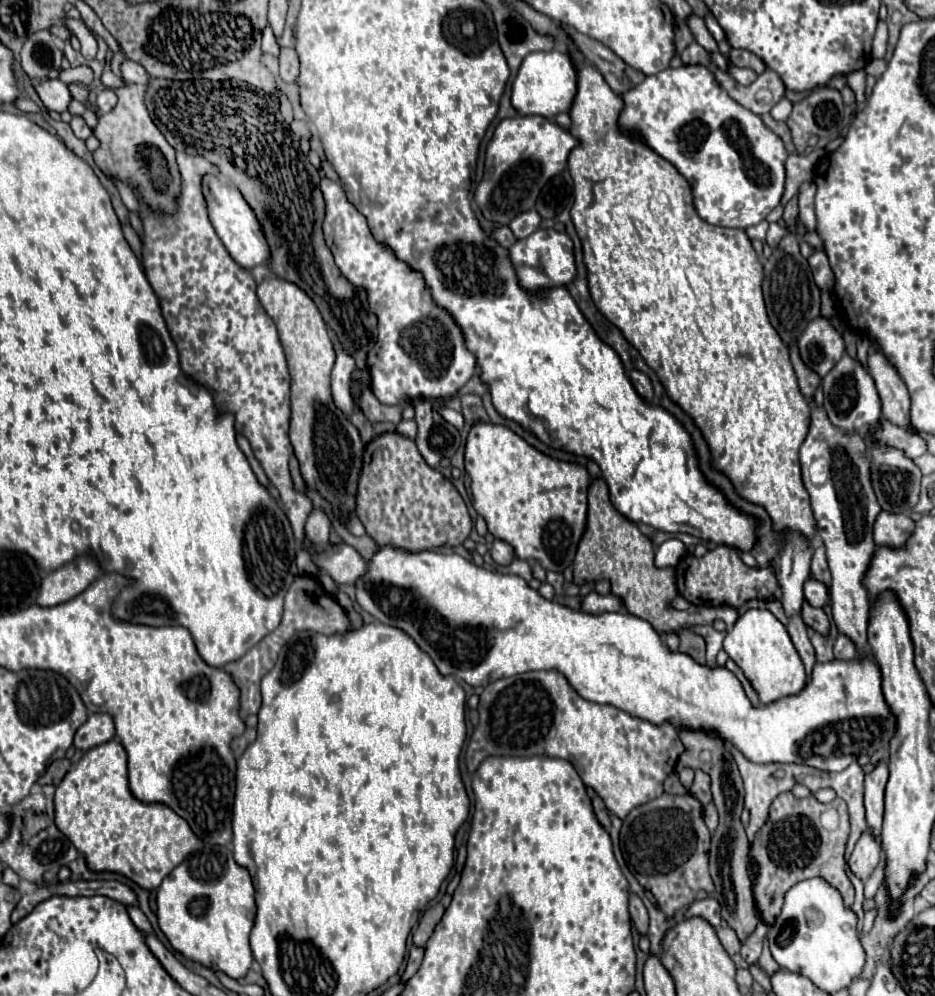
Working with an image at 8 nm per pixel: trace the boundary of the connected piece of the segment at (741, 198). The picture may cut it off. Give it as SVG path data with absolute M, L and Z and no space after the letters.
M681 65L677 69L667 67L621 93L621 99L623 109L617 123L619 131L639 137L689 181L693 203L701 219L719 227L747 229L761 223L779 205L785 187L785 159L789 153L781 137L767 129L759 115L729 97L711 69L703 65Z

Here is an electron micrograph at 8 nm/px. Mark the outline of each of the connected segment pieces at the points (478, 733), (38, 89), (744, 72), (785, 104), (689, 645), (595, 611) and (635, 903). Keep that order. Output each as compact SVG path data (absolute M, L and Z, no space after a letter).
M529 671L507 679L497 679L483 689L479 697L479 725L475 727L475 735L471 735L465 749L465 765L469 773L475 773L481 761L489 755L547 755L565 759L581 773L583 783L595 789L595 793L605 801L605 807L619 819L625 819L631 809L663 795L663 781L667 773L673 771L681 753L683 745L679 741L679 733L669 721L655 725L613 705L591 703L577 695L577 691L559 671Z
M39 79L39 81L33 81L33 87L35 87L35 93L39 95L39 99L43 101L43 105L49 111L63 113L67 109L71 95L69 95L69 89L63 81L59 81L59 79Z
M729 65L729 75L741 85L751 85L757 79L757 73L753 69L739 69L735 65Z
M786 98L781 99L771 110L770 114L776 121L785 122L791 114L793 104Z
M683 629L679 633L679 639L681 639L679 649L677 649L679 653L689 655L699 665L705 665L707 663L707 659L705 659L705 639L703 637L699 637L697 633L693 633L691 629Z
M591 591L581 605L581 611L589 615L601 615L601 613L619 611L619 609L621 609L621 601L615 595L599 595L597 591Z
M635 893L629 895L629 913L631 913L631 921L635 923L635 927L639 929L639 933L645 935L647 933L647 925L649 925L647 909L645 909L643 901Z

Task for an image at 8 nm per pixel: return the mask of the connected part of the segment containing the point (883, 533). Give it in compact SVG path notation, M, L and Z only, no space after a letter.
M881 511L877 521L875 521L875 527L873 527L875 545L899 549L907 543L913 529L915 529L915 521L911 517Z

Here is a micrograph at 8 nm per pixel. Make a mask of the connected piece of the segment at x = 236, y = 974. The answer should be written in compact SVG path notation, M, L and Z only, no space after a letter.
M211 847L207 851L197 851L189 855L181 865L177 865L167 879L163 879L157 891L157 919L159 927L169 939L171 947L183 957L205 965L211 971L221 971L231 979L243 979L251 969L253 955L249 947L249 935L255 925L257 903L255 887L247 869L239 867L231 855L231 847Z

